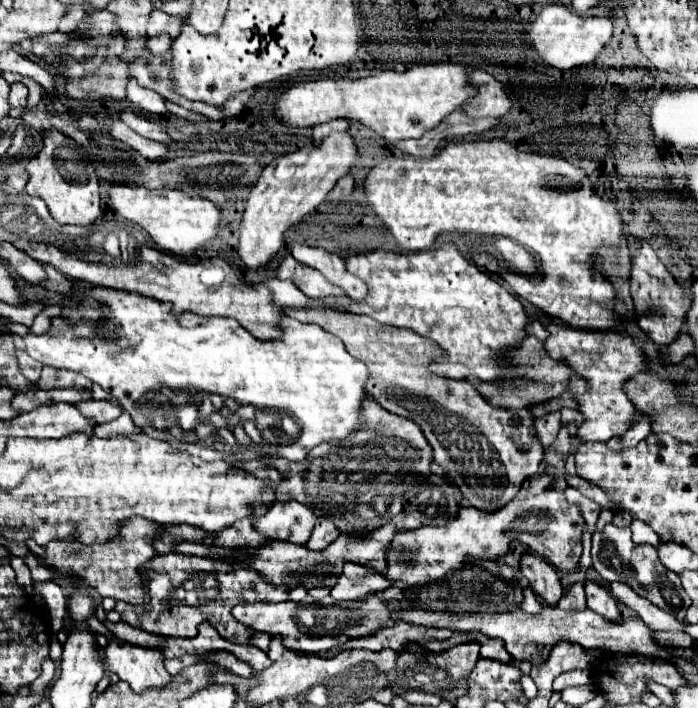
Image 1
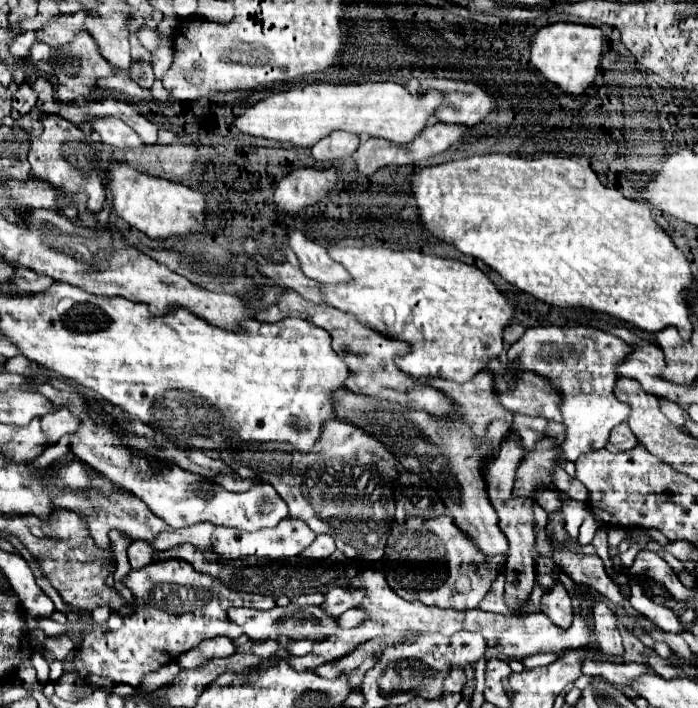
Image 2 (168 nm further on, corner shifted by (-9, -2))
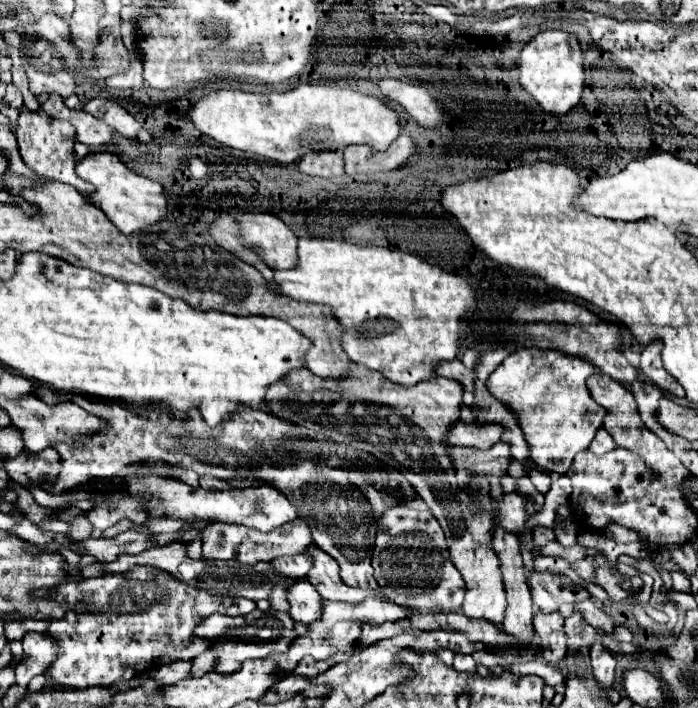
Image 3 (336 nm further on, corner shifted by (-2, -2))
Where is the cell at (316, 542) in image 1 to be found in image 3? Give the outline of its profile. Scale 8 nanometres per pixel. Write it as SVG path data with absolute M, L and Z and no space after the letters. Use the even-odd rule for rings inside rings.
M298 553L298 555L290 555L290 557L280 557L274 559L272 565L286 577L296 577L302 579L308 575L308 571L312 569L312 557L308 553Z

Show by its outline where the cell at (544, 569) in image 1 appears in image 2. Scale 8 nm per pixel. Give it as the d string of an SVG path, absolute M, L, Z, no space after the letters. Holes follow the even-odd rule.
M557 583L547 595L541 599L541 611L557 625L557 627L569 627L573 619L573 601L565 587Z

